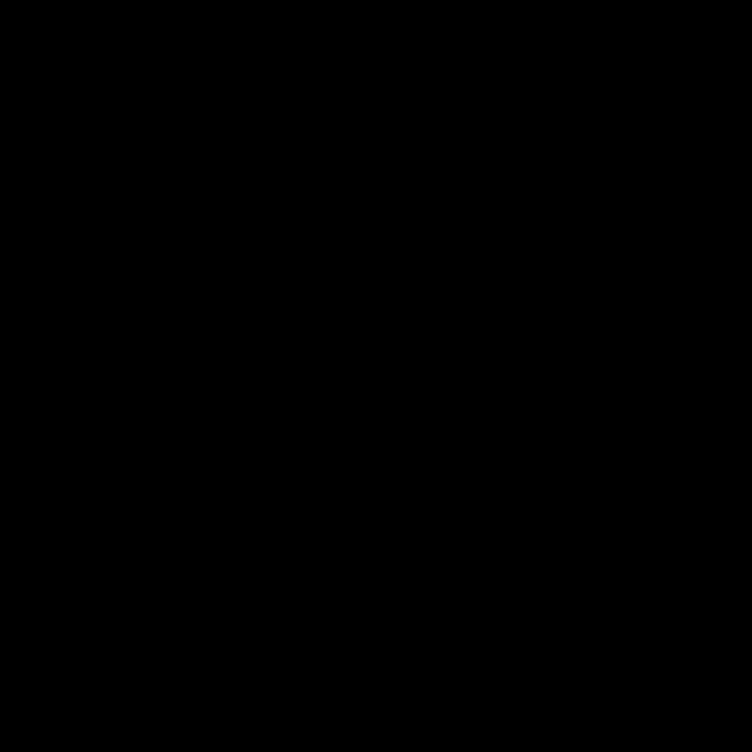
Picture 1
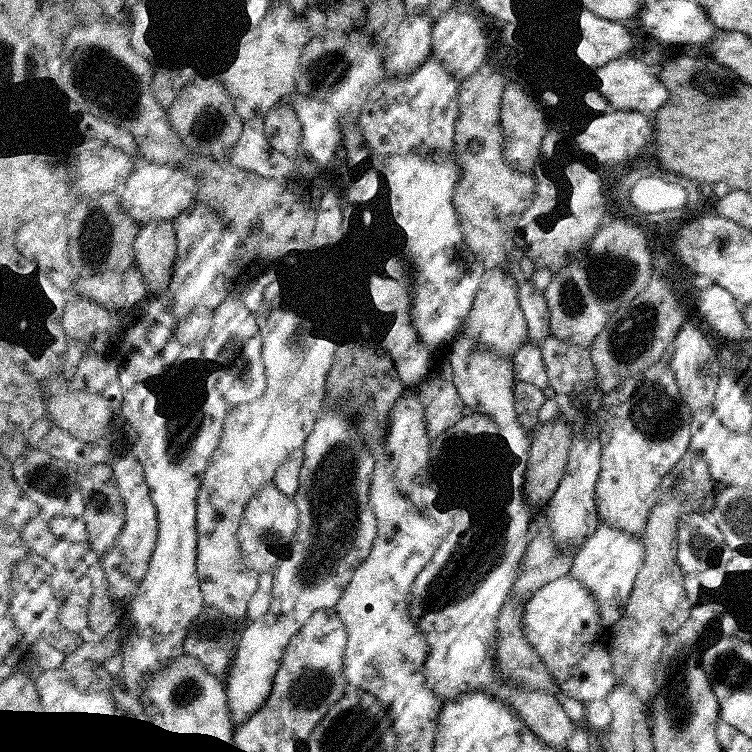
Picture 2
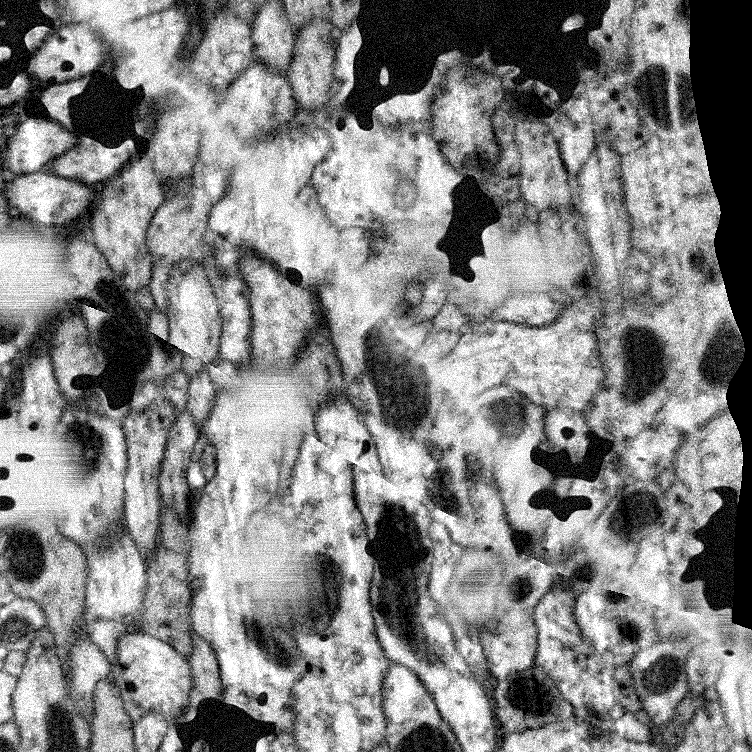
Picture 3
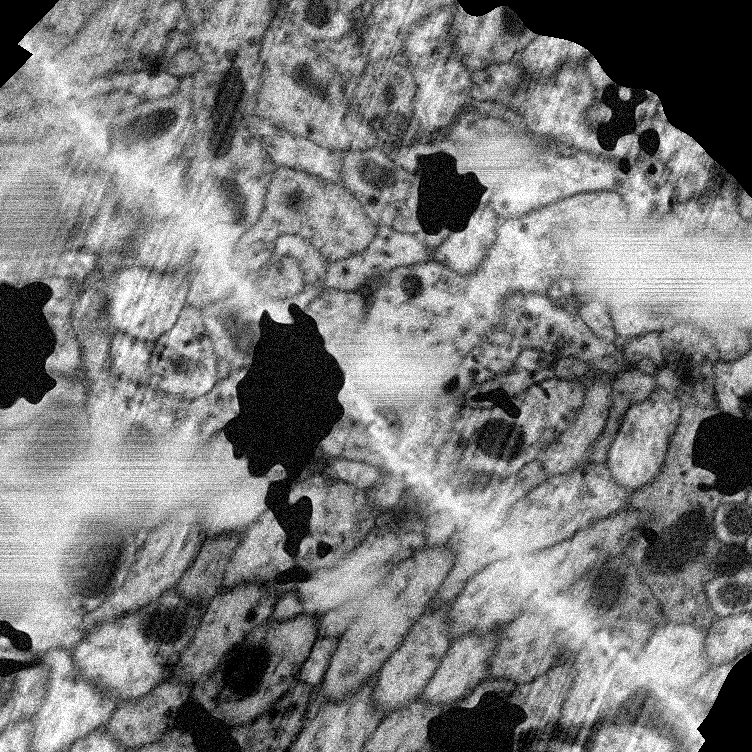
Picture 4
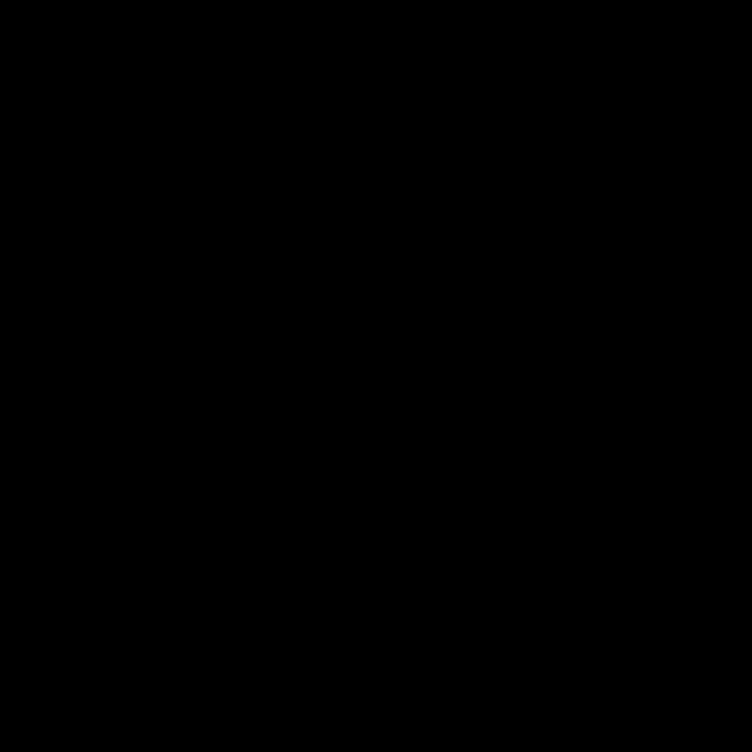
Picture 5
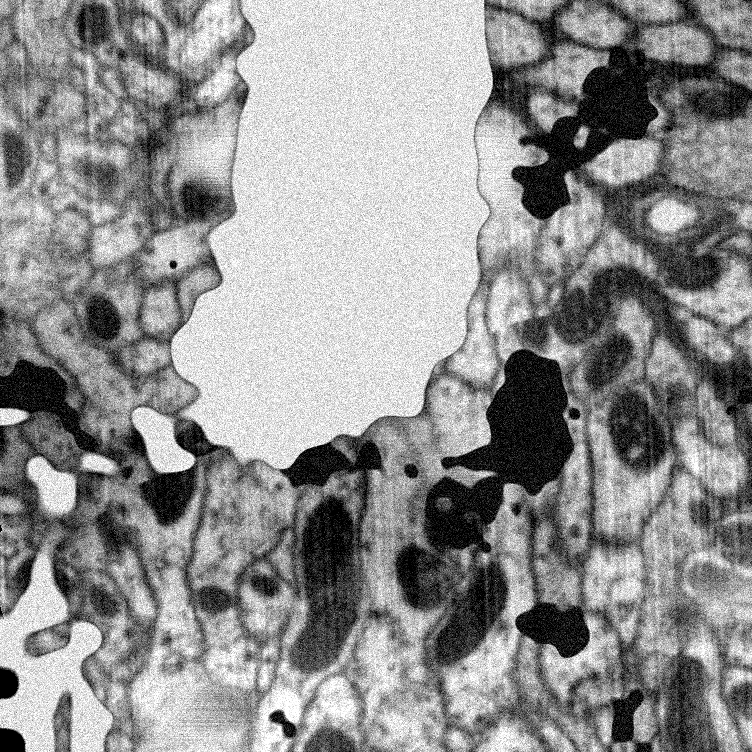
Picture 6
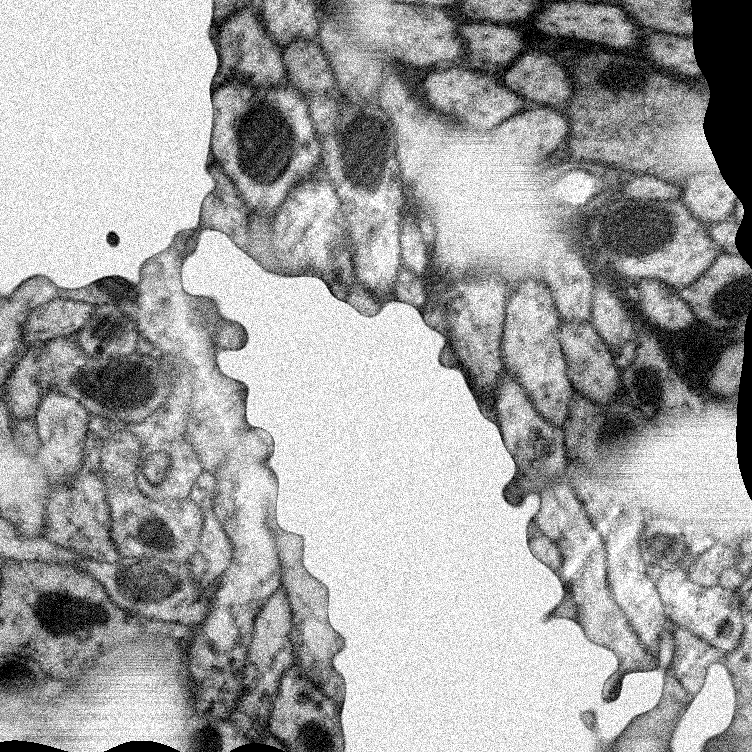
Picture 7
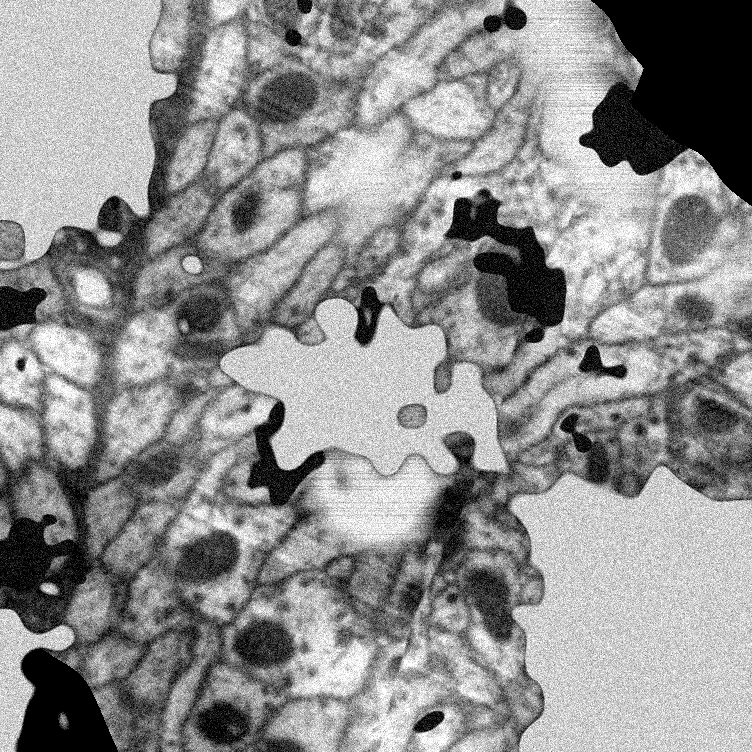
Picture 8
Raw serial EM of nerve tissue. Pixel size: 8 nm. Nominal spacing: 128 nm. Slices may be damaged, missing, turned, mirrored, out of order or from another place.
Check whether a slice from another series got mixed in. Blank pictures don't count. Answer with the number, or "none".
none

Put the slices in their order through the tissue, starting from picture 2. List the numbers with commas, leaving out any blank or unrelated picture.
2, 6, 3, 8, 7, 4

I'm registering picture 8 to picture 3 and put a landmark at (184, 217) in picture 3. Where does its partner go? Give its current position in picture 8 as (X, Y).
(185, 457)

